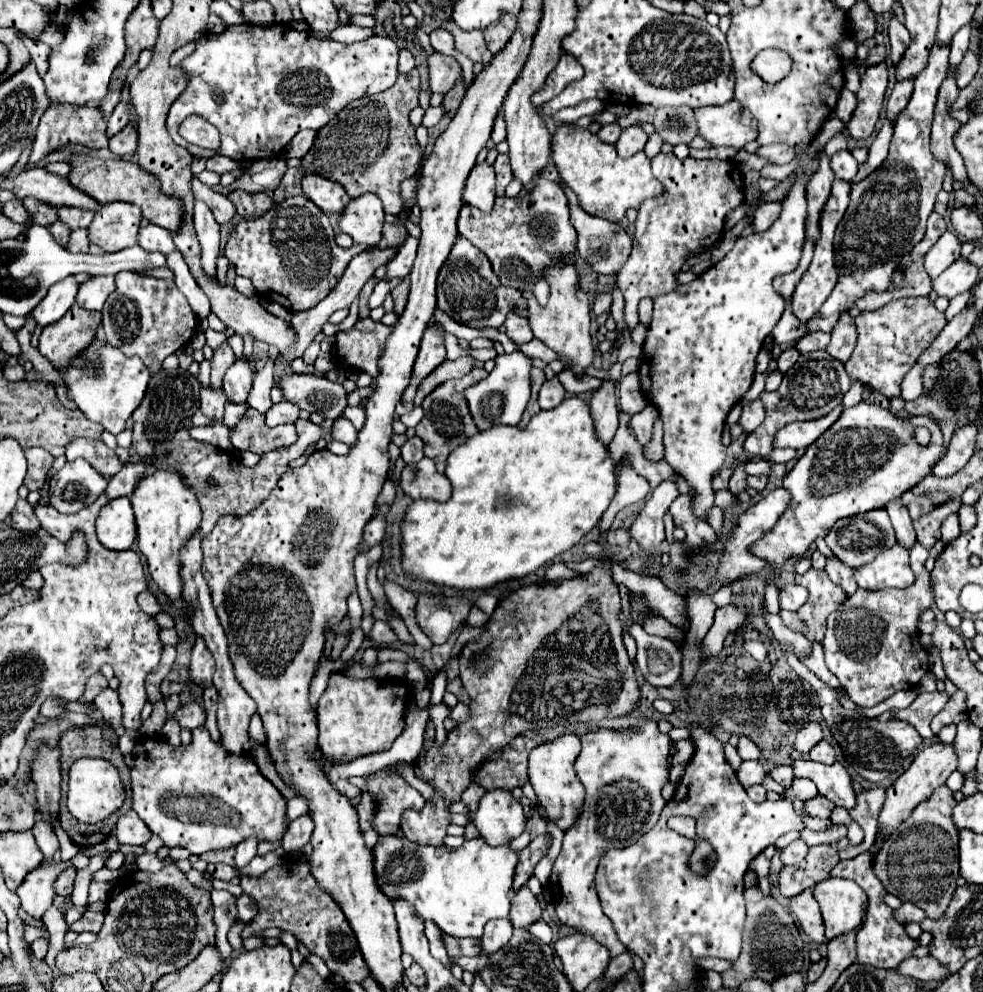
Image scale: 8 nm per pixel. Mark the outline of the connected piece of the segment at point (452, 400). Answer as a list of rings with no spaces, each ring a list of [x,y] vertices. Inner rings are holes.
[[[472,369],[462,379],[452,379],[452,381],[446,381],[444,385],[436,387],[422,403],[424,419],[416,425],[416,435],[424,441],[424,453],[426,453],[426,457],[430,457],[436,463],[436,469],[440,473],[444,473],[448,453],[454,451],[458,445],[462,445],[468,437],[478,433],[476,425],[472,421],[472,415],[466,407],[466,401],[464,401],[464,389],[478,383],[484,377],[486,377],[484,369]]]

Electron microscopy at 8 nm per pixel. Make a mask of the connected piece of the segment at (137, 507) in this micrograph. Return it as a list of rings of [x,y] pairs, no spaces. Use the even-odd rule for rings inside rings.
[[[152,469],[152,473],[138,481],[130,501],[136,513],[138,547],[148,561],[148,569],[154,583],[172,599],[174,607],[188,615],[186,603],[182,601],[182,583],[178,577],[180,569],[178,555],[180,547],[200,527],[202,521],[202,511],[194,491],[186,487],[184,479],[180,479],[180,473],[176,469]]]

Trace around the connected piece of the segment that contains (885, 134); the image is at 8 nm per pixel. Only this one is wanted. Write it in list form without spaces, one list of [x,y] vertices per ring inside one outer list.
[[[886,121],[884,127],[880,129],[880,133],[876,135],[876,139],[872,141],[872,145],[870,145],[870,155],[868,155],[866,163],[860,165],[854,183],[858,183],[860,179],[868,177],[868,175],[870,175],[872,171],[876,171],[876,167],[880,167],[880,163],[886,159],[886,155],[888,155],[888,143],[890,143],[890,139],[892,139],[892,131],[894,131],[894,125]]]

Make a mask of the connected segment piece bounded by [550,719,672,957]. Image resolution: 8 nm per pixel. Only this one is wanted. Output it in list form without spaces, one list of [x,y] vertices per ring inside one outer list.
[[[650,719],[650,721],[640,723],[638,733],[618,735],[610,729],[602,729],[602,731],[582,735],[580,741],[582,741],[582,753],[576,761],[576,775],[582,781],[582,785],[586,787],[586,803],[584,803],[584,813],[580,815],[578,823],[572,827],[572,831],[568,831],[564,835],[562,851],[558,855],[558,861],[552,867],[550,891],[552,891],[552,901],[556,907],[558,919],[564,925],[570,925],[580,933],[592,935],[592,939],[596,939],[610,951],[610,957],[616,957],[626,947],[620,943],[620,939],[612,927],[612,921],[604,915],[604,911],[600,907],[600,899],[598,899],[596,887],[594,887],[596,867],[604,853],[608,853],[610,849],[628,847],[628,845],[636,843],[642,835],[646,835],[658,823],[660,811],[666,805],[666,799],[662,797],[662,787],[668,783],[668,773],[670,773],[668,753],[672,747],[672,739],[668,735],[660,733],[658,725]]]

